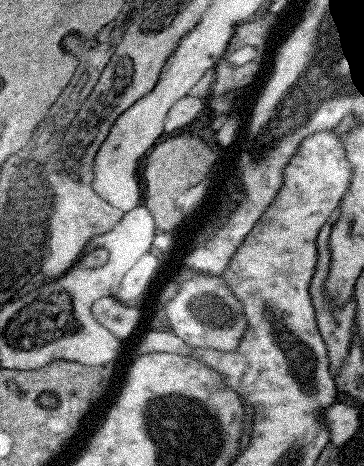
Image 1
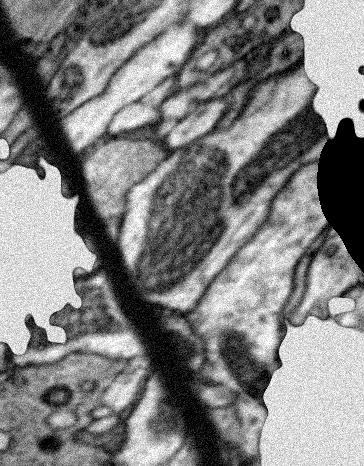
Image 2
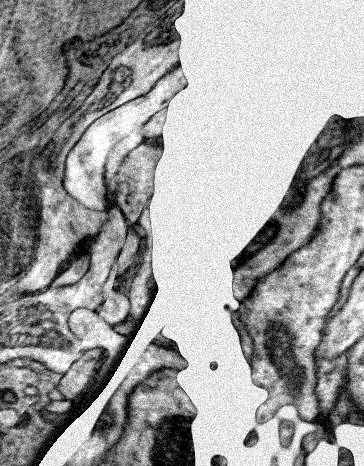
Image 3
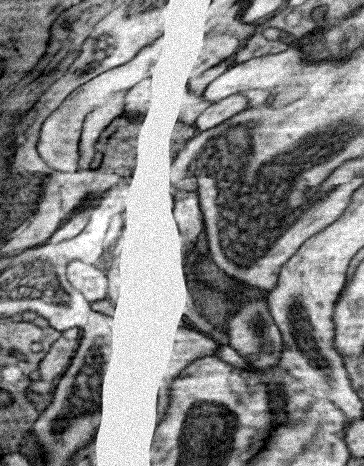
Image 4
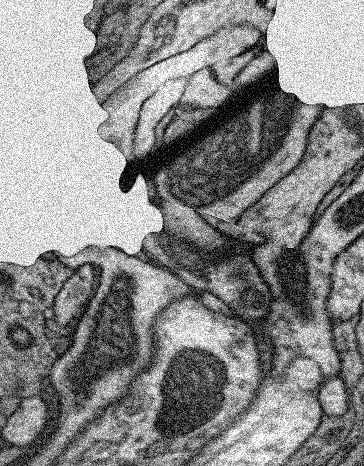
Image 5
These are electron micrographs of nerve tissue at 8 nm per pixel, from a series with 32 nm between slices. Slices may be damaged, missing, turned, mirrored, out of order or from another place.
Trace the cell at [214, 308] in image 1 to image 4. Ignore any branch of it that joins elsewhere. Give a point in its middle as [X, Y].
[253, 324]

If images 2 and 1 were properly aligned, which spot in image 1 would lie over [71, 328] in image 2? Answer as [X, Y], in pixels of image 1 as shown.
[46, 334]

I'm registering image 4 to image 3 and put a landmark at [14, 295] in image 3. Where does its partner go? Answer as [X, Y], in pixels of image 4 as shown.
[18, 246]

